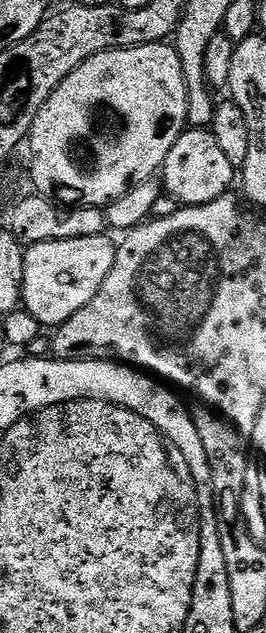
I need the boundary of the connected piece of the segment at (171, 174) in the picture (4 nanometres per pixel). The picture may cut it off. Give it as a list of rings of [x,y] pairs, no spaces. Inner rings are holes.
[[[190,128],[182,133],[181,138],[168,150],[168,158],[160,169],[160,183],[170,196],[182,206],[207,204],[227,195],[230,183],[236,180],[236,170],[224,150],[216,143],[213,131],[204,128]]]

